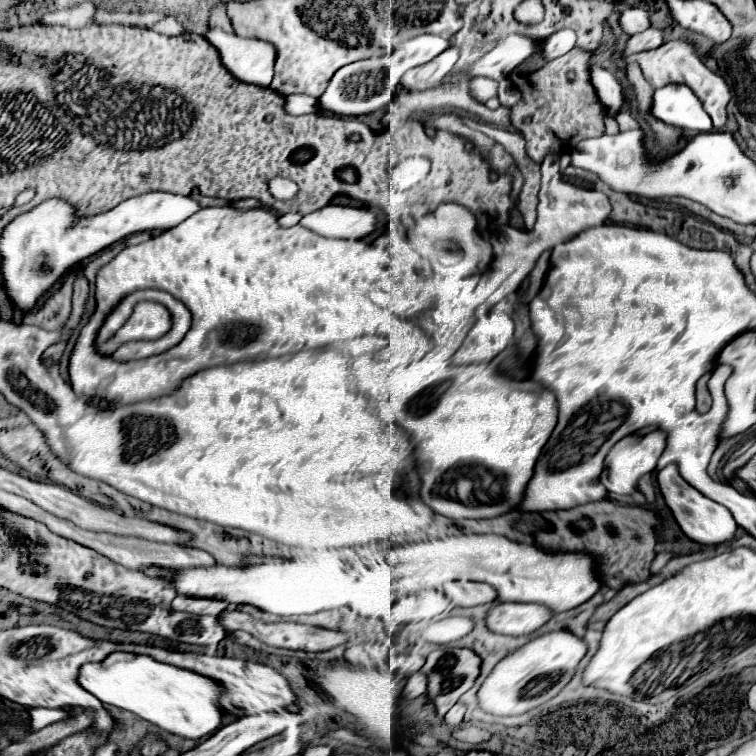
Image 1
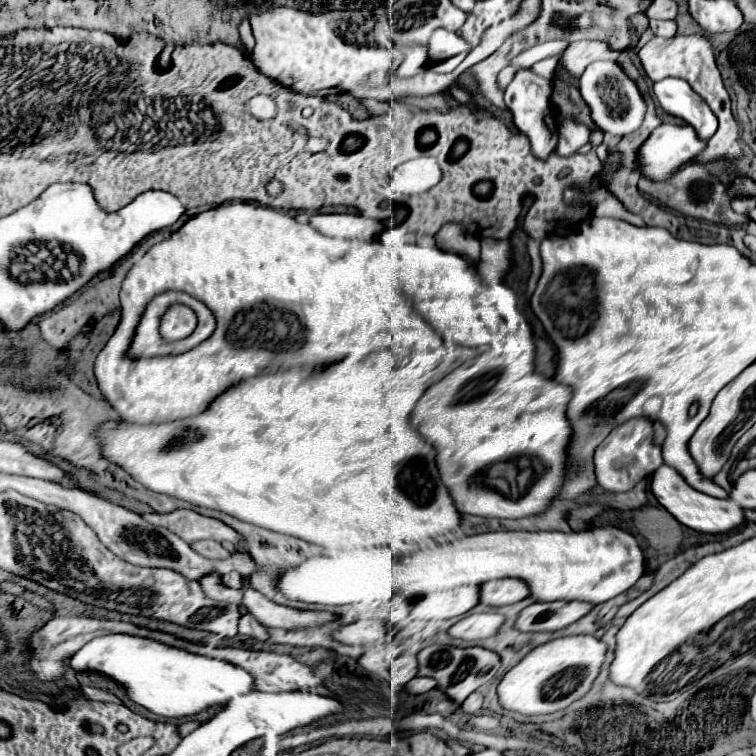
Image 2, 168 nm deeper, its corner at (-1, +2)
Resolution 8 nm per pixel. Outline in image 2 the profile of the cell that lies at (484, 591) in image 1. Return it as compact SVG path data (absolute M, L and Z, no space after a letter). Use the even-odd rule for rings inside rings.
M501 578L501 580L489 580L479 586L479 600L485 606L505 606L519 602L529 596L529 590L525 582L515 578Z

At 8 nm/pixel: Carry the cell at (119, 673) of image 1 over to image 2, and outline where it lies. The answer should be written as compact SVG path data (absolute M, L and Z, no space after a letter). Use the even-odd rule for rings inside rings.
M107 634L87 642L71 658L71 668L109 676L125 688L129 700L165 720L191 718L215 704L229 702L239 692L249 692L253 686L251 674L239 666L127 634Z

